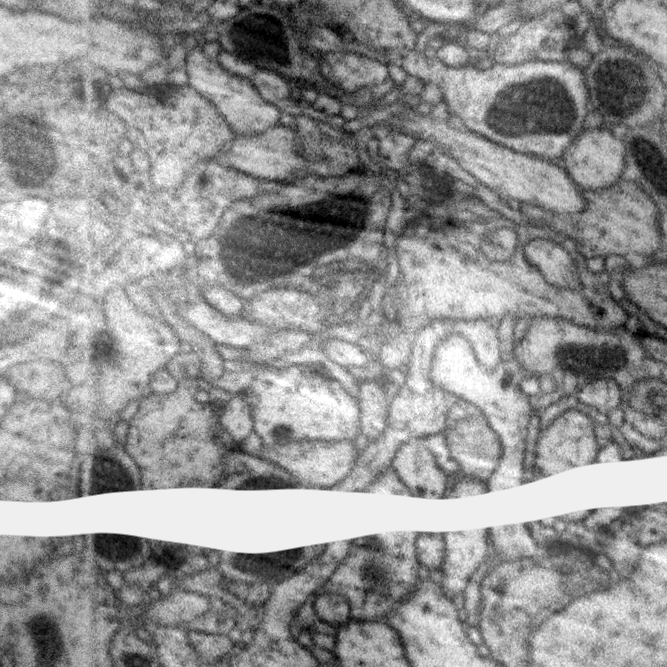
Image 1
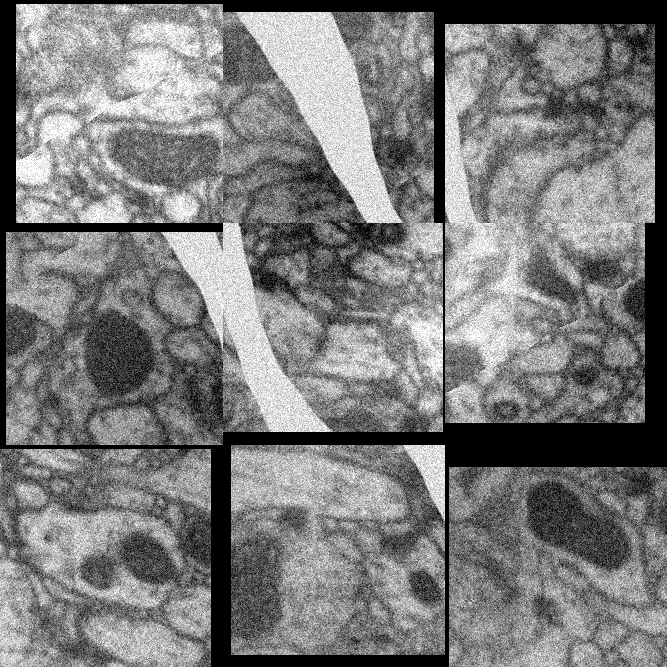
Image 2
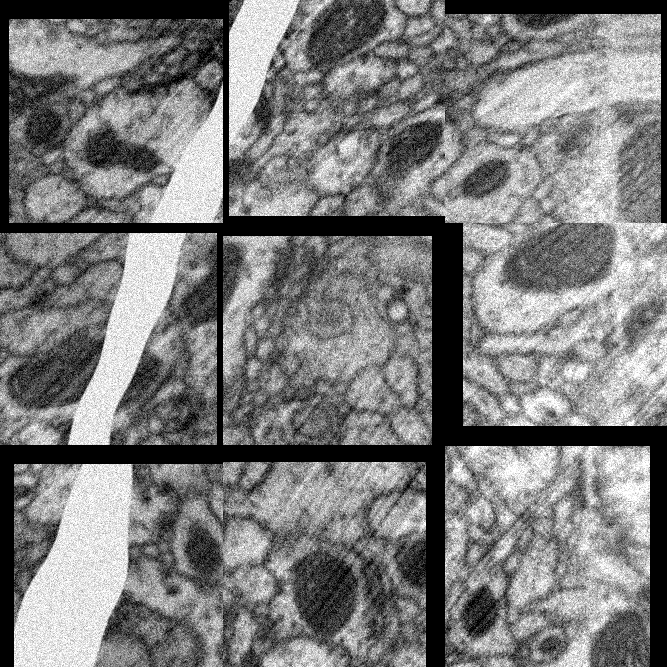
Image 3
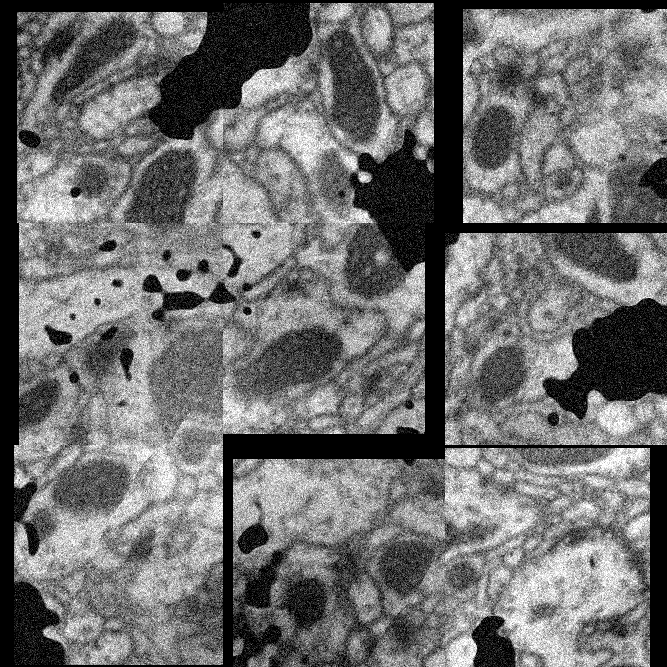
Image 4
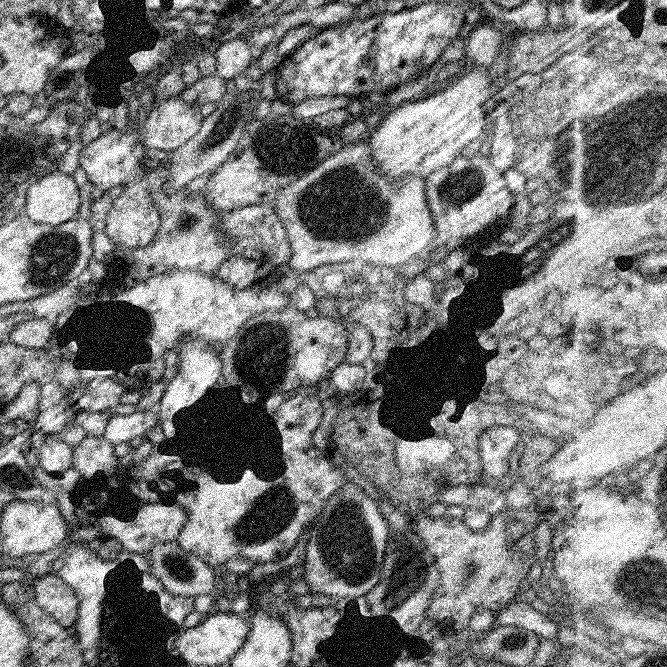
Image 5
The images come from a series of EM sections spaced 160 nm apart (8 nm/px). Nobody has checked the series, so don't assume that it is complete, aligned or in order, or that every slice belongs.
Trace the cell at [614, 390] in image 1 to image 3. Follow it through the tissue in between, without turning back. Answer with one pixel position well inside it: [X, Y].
[38, 438]

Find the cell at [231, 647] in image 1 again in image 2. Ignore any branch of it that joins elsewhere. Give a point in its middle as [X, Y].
[588, 388]

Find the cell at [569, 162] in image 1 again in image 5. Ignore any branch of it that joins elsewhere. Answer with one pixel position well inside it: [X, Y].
[56, 199]

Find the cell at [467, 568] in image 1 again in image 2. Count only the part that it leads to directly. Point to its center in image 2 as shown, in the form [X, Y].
[465, 78]

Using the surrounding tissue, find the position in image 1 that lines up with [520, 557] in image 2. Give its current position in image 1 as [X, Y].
[82, 295]

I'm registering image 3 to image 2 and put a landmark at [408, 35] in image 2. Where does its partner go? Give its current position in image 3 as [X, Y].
[292, 285]

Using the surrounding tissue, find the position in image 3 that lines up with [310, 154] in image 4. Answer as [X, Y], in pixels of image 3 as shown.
[169, 617]

